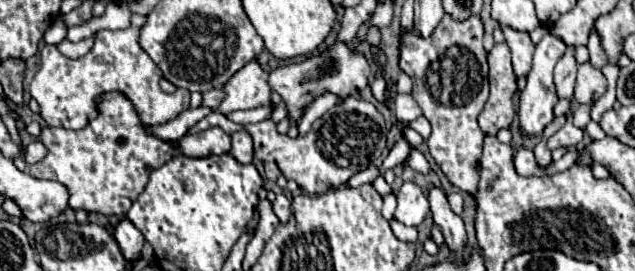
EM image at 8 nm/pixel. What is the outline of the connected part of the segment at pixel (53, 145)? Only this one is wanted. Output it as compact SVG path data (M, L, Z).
M108 93L98 101L98 117L84 129L70 131L60 127L46 127L40 133L40 141L48 147L48 155L32 165L32 175L38 179L54 179L68 187L70 207L84 209L98 215L126 215L134 199L144 191L148 173L158 169L174 155L184 153L188 157L222 155L230 151L230 135L220 127L210 127L196 135L184 135L178 147L148 135L136 115L132 103L120 93Z

